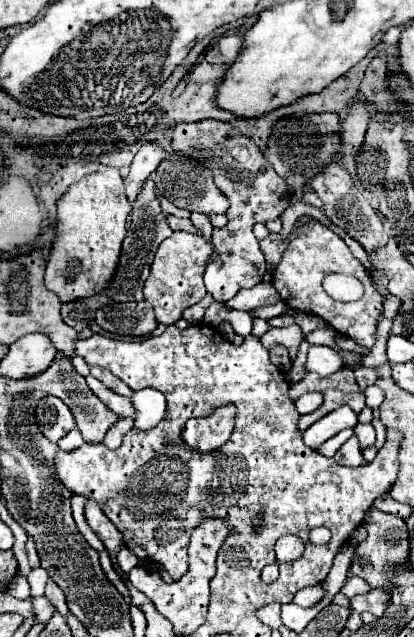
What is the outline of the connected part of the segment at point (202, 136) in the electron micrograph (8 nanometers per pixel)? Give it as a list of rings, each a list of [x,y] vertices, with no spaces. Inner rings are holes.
[[[204,120],[192,124],[178,124],[174,128],[172,148],[178,154],[190,156],[212,170],[216,186],[230,200],[230,208],[226,212],[228,224],[224,228],[214,228],[212,244],[218,252],[218,258],[206,266],[204,284],[206,290],[214,296],[216,302],[228,302],[242,288],[252,288],[262,282],[266,272],[264,254],[258,246],[258,240],[252,234],[252,226],[258,222],[268,222],[280,218],[282,210],[288,208],[290,200],[282,200],[288,194],[286,182],[278,178],[270,162],[264,158],[262,150],[250,142],[250,138],[234,136],[234,128],[226,122]]]

